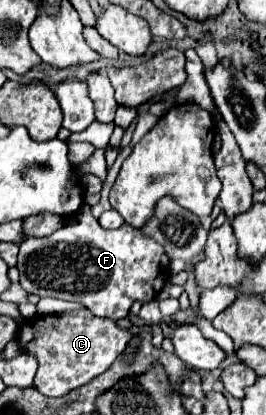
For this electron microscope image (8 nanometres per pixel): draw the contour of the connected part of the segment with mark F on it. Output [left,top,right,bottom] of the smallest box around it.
[16,204,170,320]

